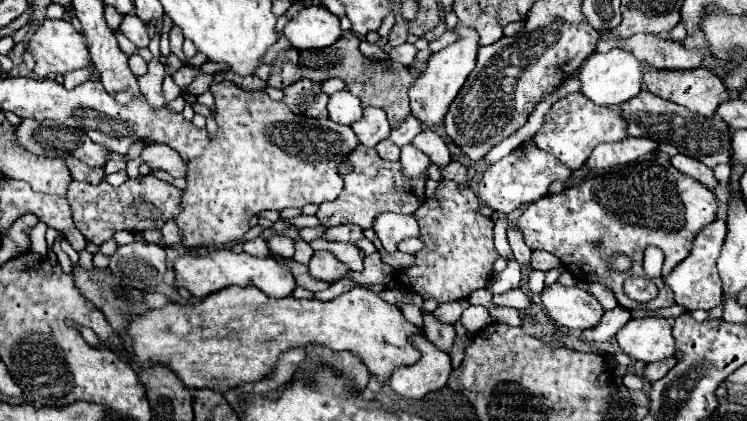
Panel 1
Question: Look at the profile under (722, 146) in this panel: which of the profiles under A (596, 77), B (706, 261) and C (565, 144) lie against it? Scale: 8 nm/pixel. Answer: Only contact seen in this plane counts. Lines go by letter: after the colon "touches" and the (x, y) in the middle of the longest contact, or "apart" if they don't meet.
A: touches (631, 98)
B: apart
C: touches (625, 119)

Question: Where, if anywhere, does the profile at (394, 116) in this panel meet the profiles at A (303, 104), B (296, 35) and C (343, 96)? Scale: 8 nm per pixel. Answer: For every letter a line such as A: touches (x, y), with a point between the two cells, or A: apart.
A: touches (302, 79)
B: touches (320, 47)
C: touches (355, 95)

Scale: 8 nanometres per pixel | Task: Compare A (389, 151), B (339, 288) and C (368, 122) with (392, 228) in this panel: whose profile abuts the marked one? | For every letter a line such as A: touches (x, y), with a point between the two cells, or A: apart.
A: apart
B: apart
C: apart

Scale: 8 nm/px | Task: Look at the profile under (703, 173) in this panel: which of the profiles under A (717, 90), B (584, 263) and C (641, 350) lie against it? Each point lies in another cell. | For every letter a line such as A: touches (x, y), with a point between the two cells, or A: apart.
A: apart
B: touches (690, 175)
C: apart

